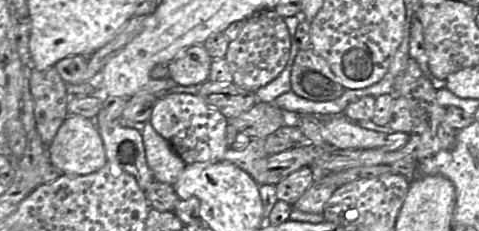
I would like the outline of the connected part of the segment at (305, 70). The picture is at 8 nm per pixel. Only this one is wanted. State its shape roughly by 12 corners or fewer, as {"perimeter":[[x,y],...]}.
{"perimeter":[[299,50],[291,91],[314,102],[345,91],[326,61]]}

